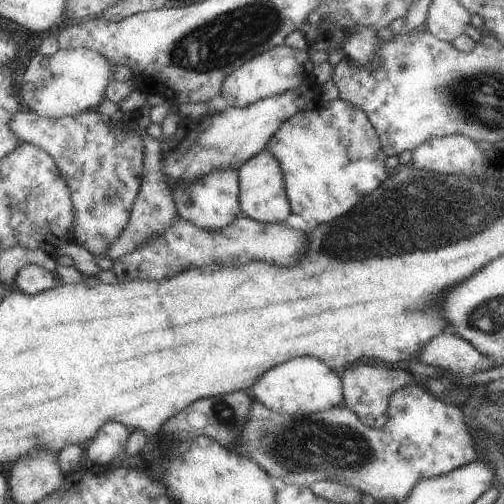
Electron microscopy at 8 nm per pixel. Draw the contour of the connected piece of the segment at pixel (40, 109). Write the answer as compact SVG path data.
M59 48L49 57L36 53L22 76L19 100L25 109L51 119L100 109L105 105L105 88L113 77L112 73L112 67L98 51Z

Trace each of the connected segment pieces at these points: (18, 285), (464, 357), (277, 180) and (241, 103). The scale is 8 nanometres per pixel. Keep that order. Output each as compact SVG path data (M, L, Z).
M30 263L19 268L13 286L24 294L35 295L60 283L55 272L50 272L42 265Z
M452 333L437 334L436 337L431 338L431 340L419 350L417 356L418 360L424 364L430 364L430 366L436 366L436 368L454 372L456 376L462 377L472 376L480 371L493 368L491 359L484 356L479 350L476 350L476 347L472 346L470 342Z
M262 149L238 170L240 216L263 223L284 223L292 213L285 191L284 175L280 163L268 149Z
M284 43L276 45L247 60L242 66L228 74L222 81L220 94L230 107L247 107L259 100L294 90L306 80L304 64L309 58L311 58L310 52L306 48L295 49Z

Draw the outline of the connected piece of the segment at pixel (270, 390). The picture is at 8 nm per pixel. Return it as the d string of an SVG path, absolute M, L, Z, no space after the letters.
M294 358L270 372L265 372L246 393L267 409L289 415L310 414L325 411L342 404L343 388L341 375L318 358Z

